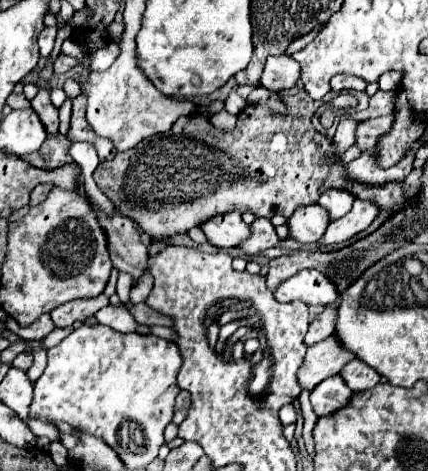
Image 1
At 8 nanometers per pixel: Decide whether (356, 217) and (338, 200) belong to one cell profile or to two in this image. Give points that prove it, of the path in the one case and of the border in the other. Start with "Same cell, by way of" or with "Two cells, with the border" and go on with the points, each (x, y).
Two cells, with the border (331, 222), (344, 217), (344, 215), (346, 215), (346, 213), (348, 213), (348, 211), (352, 208), (355, 199)

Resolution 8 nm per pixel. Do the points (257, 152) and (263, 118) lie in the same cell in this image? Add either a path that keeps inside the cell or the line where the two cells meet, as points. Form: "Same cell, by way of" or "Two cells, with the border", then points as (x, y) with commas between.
Same cell, by way of (263, 136)

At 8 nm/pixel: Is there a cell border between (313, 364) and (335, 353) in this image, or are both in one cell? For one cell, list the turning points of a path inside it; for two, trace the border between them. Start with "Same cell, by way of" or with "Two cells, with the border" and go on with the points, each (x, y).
Same cell, by way of (324, 361)

